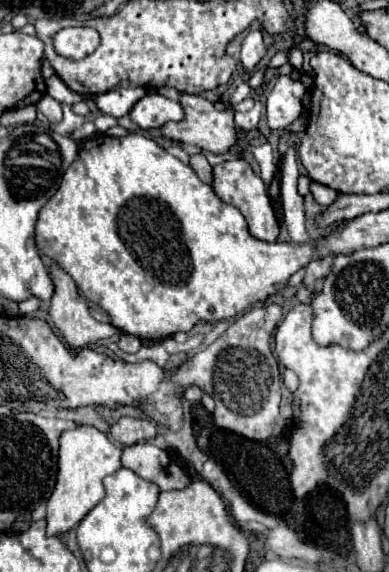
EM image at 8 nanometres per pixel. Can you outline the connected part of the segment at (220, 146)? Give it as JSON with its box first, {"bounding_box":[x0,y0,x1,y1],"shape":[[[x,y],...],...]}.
{"bounding_box":[162,94,238,154],"shape":[[[182,94],[182,106],[186,110],[186,118],[184,118],[184,122],[164,124],[162,132],[166,138],[172,138],[182,144],[198,146],[200,150],[210,152],[210,154],[226,154],[236,144],[238,134],[236,134],[232,112],[218,112],[210,100],[206,100],[202,96],[194,96],[194,94]]]}

